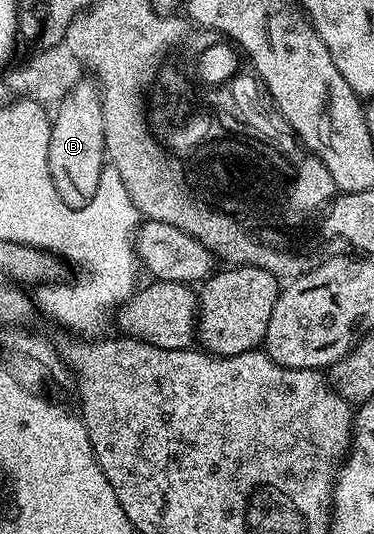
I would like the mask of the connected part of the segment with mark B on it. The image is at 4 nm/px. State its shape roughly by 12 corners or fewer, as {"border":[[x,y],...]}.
{"border":[[84,77],[51,115],[51,179],[85,207],[107,165],[101,88]]}

